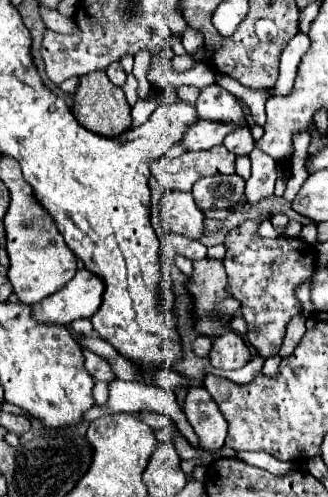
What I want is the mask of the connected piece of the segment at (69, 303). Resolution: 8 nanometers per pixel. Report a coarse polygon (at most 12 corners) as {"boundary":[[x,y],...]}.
{"boundary":[[79,269],[31,305],[39,323],[71,325],[99,311],[103,281]]}

